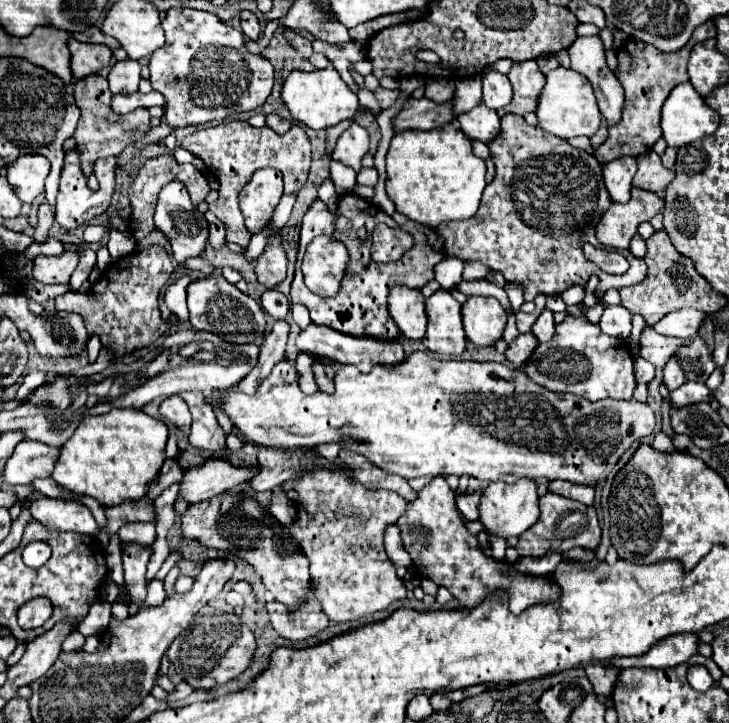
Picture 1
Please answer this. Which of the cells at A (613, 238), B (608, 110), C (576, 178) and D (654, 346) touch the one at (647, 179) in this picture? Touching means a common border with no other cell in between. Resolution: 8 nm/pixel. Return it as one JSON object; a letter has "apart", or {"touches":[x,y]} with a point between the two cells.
{"A":{"touches":[645,189]},"B":"apart","C":"apart","D":"apart"}

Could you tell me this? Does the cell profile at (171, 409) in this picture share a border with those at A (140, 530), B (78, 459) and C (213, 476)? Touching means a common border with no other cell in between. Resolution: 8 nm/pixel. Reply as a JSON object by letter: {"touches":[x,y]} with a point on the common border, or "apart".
{"A":"apart","B":{"touches":[165,421]},"C":"apart"}

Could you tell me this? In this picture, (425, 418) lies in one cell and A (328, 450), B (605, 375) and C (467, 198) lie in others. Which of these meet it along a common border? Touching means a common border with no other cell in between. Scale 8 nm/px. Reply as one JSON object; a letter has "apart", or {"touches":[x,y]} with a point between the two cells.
{"A":{"touches":[330,442]},"B":{"touches":[571,392]},"C":"apart"}

